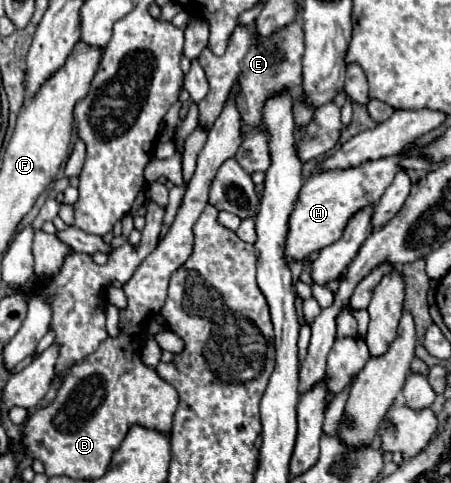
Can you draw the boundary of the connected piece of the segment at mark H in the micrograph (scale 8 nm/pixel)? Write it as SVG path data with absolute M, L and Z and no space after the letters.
M402 155L384 157L378 161L368 161L360 167L342 169L342 171L324 171L314 173L306 179L296 199L296 205L288 219L288 237L284 255L288 261L306 259L312 251L320 251L342 237L342 231L348 219L368 203L378 203L386 187L392 183L394 175L400 171L398 161Z

